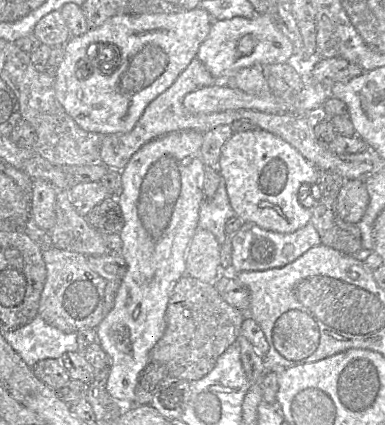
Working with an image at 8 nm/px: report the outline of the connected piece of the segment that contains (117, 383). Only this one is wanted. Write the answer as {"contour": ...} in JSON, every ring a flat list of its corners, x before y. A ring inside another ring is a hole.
{"contour":[[182,130,163,135,146,143,131,157,126,167,121,171,121,188,119,192,116,195,110,195,117,197,124,218,124,225,119,233,122,240,122,248,120,250,120,254,127,263,127,271,120,281,120,286,116,293,113,308,106,313,106,315,96,328,96,336,97,342,100,344,104,352,109,356,111,361,111,368,106,381,106,390,111,397,127,406,135,405,135,388,138,383,139,377,150,361,150,351,165,333,166,310,169,299,177,282,186,275,187,249,193,236,199,229,199,210,202,202,205,199,202,190,202,182,205,170,205,165,201,158,201,145,203,142,203,136,204,133,198,131]]}

